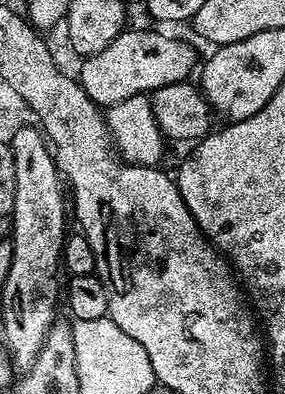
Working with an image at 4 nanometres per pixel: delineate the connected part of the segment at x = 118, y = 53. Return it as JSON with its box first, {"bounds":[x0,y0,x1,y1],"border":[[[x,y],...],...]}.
{"bounds":[78,28,197,110],"border":[[[132,28],[120,32],[106,50],[93,56],[85,56],[79,61],[78,79],[82,90],[101,109],[107,110],[126,98],[150,94],[167,84],[182,82],[197,71],[196,52],[184,40],[163,36],[160,32],[147,32],[144,28]]]}

